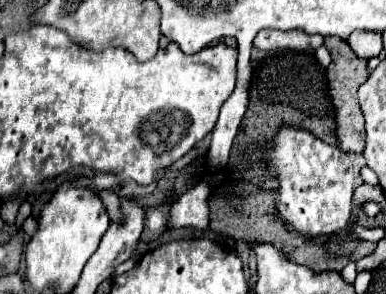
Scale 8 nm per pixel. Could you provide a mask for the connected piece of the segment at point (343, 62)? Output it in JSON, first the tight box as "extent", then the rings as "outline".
{"extent":[325,38,369,152],"outline":[[[327,38],[325,46],[329,48],[333,62],[327,68],[327,80],[329,80],[329,92],[337,110],[337,136],[339,136],[339,150],[343,152],[363,152],[363,114],[359,110],[357,102],[357,88],[369,78],[367,72],[367,60],[359,60],[357,54],[349,48],[349,44],[341,38]]]}

